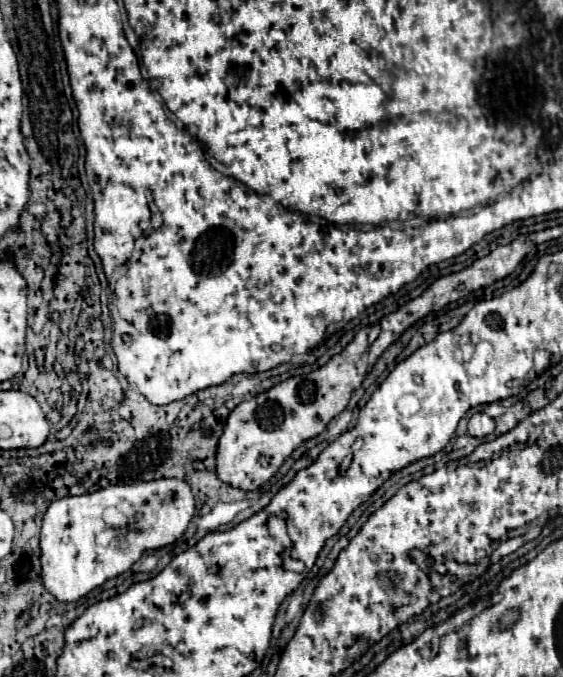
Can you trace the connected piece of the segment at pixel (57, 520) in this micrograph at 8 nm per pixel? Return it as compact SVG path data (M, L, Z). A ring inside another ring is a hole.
M159 479L159 481L151 481L151 483L137 483L137 485L111 485L111 487L95 491L95 493L81 495L81 497L63 497L59 501L53 501L43 517L43 527L41 527L43 585L59 601L77 601L77 599L85 597L89 591L93 591L95 587L103 585L107 579L113 579L113 577L125 573L135 561L139 561L139 557L145 551L171 545L175 539L179 539L185 533L191 517L193 517L193 493L191 493L189 485L183 483L181 479ZM107 507L115 507L121 513L125 513L125 517L129 519L127 521L129 529L111 531L113 539L107 545L101 545L95 541L95 537L109 529L103 519L103 511Z

